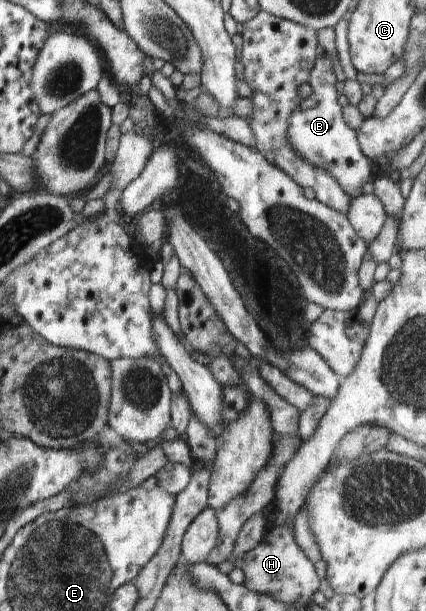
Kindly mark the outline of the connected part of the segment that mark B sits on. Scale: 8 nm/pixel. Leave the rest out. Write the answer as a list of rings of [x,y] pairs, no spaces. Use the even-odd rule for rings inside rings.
[[[318,55],[307,81],[313,89],[312,95],[303,99],[292,112],[287,129],[287,142],[299,156],[312,165],[328,170],[349,197],[355,198],[360,194],[360,187],[370,179],[372,168],[369,159],[358,145],[357,131],[350,129],[343,120],[342,107],[337,102],[339,95],[334,87],[336,81],[332,58]]]

